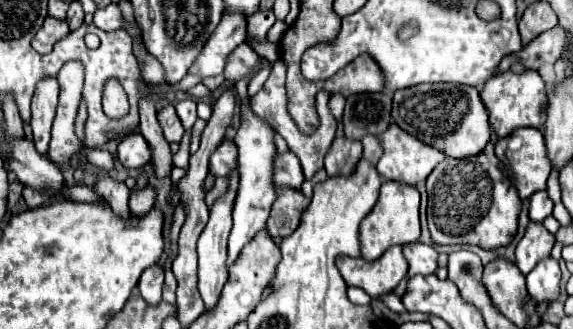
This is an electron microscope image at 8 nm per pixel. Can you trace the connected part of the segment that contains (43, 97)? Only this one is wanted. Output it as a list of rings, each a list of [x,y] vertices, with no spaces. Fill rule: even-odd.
[[[56,79],[40,81],[36,87],[36,95],[32,99],[32,121],[30,121],[30,127],[34,131],[34,147],[40,155],[46,155],[48,151],[56,105],[58,105],[58,81]]]

